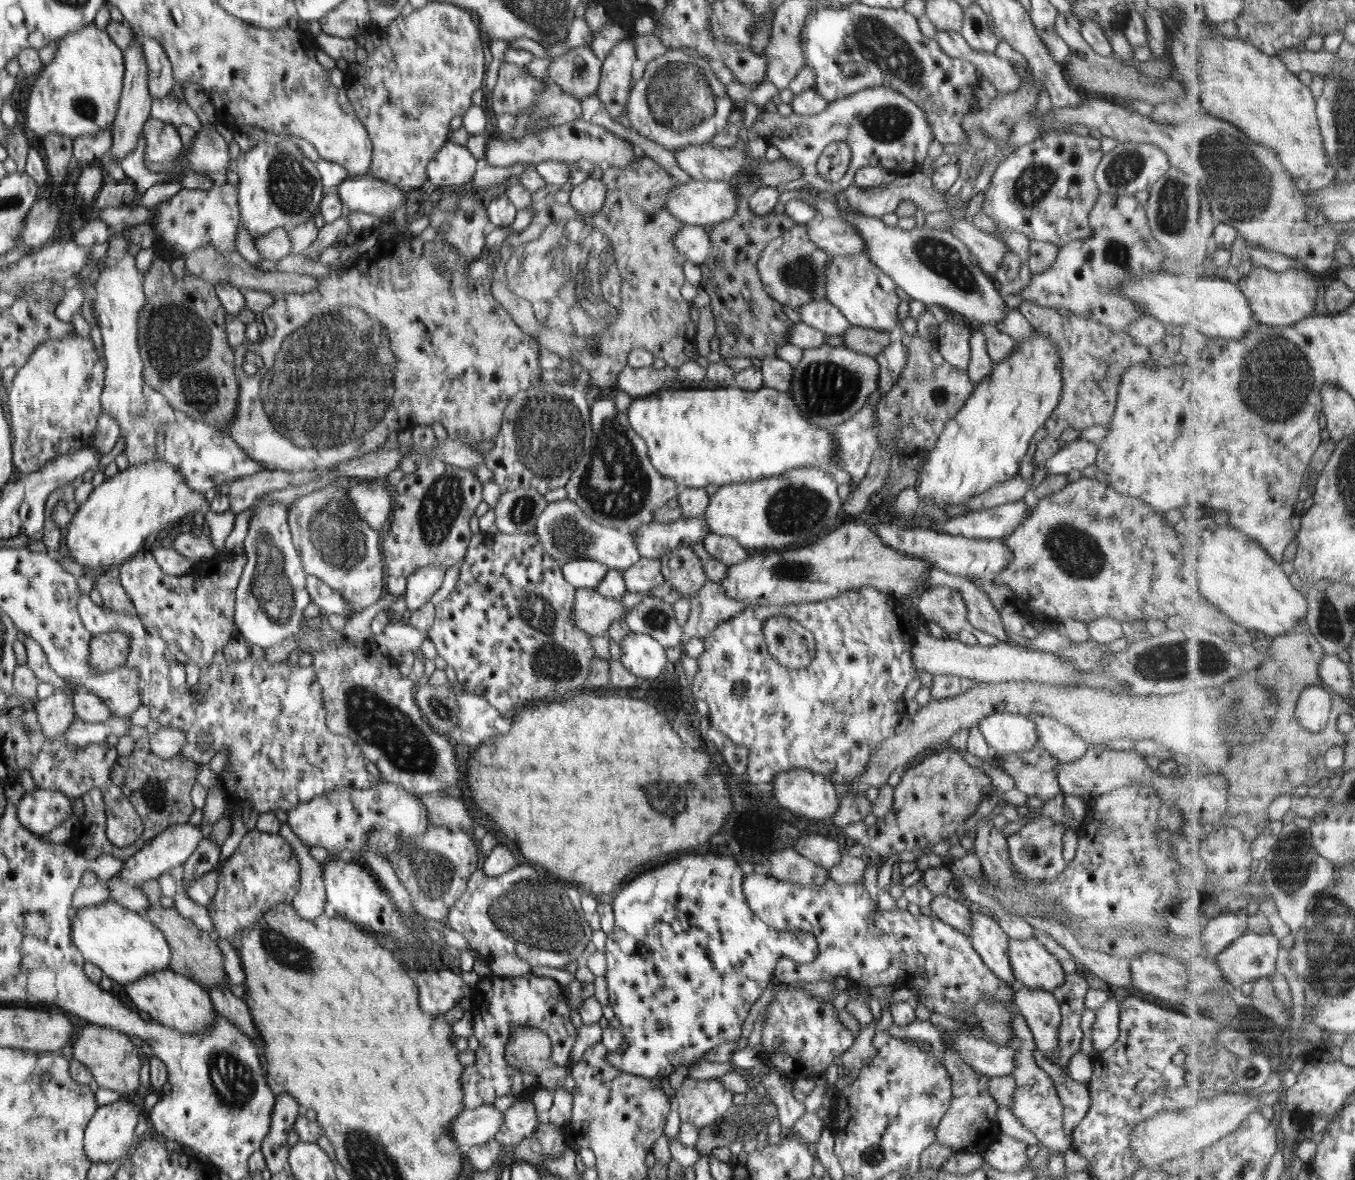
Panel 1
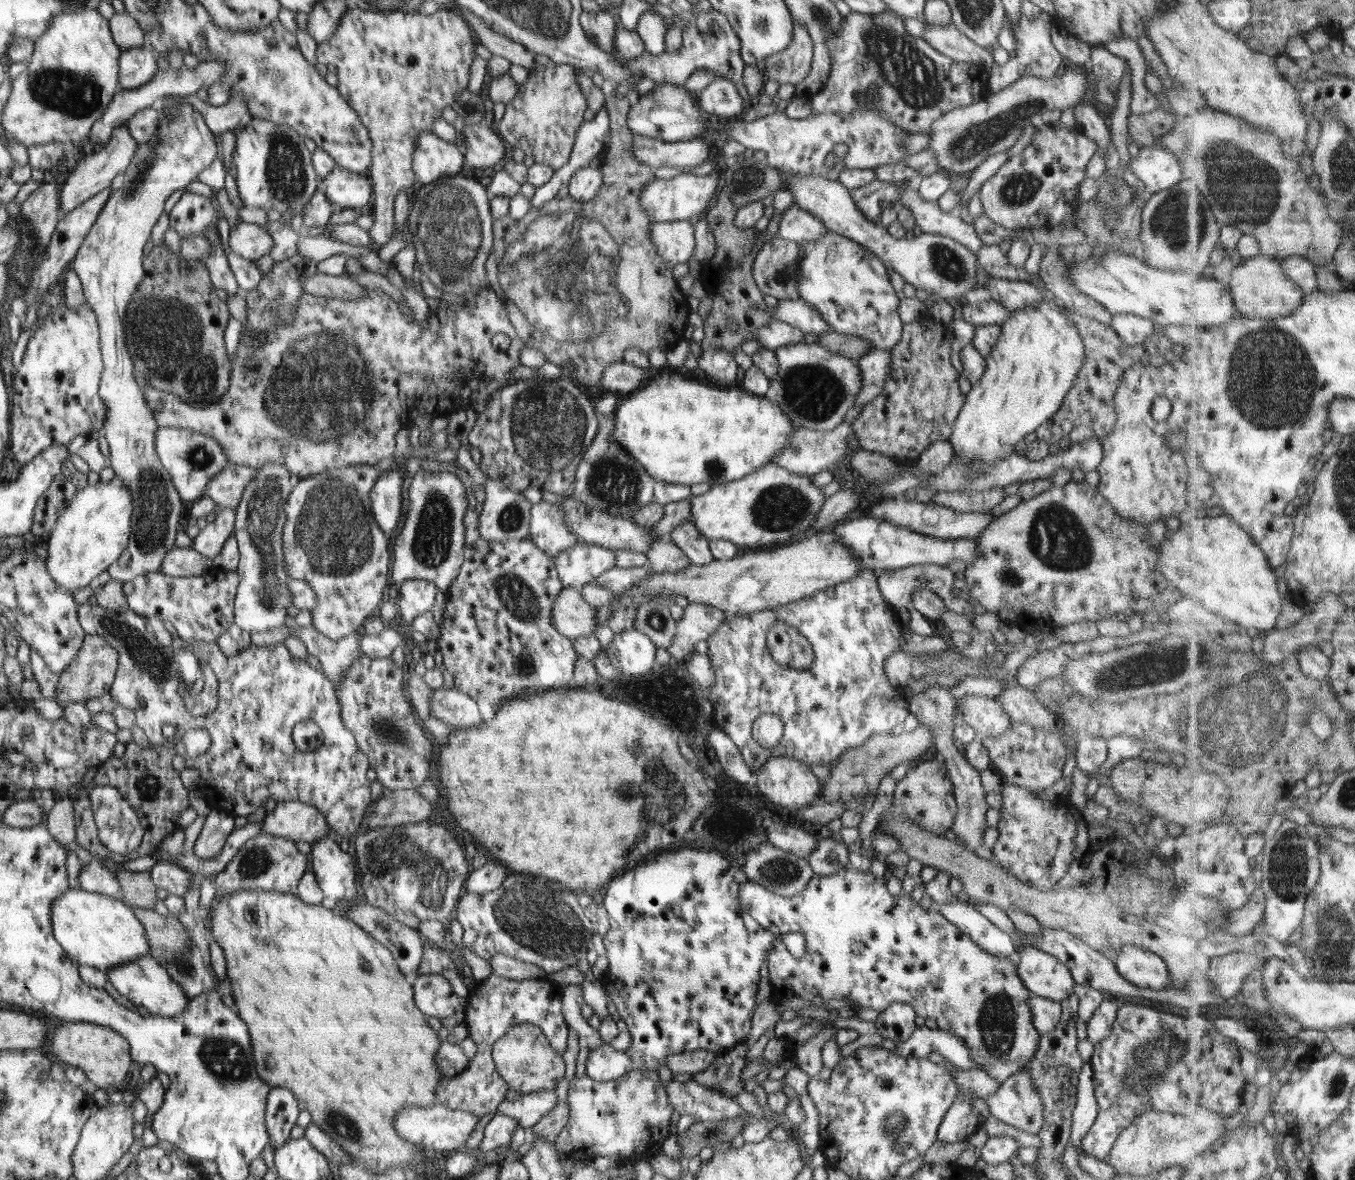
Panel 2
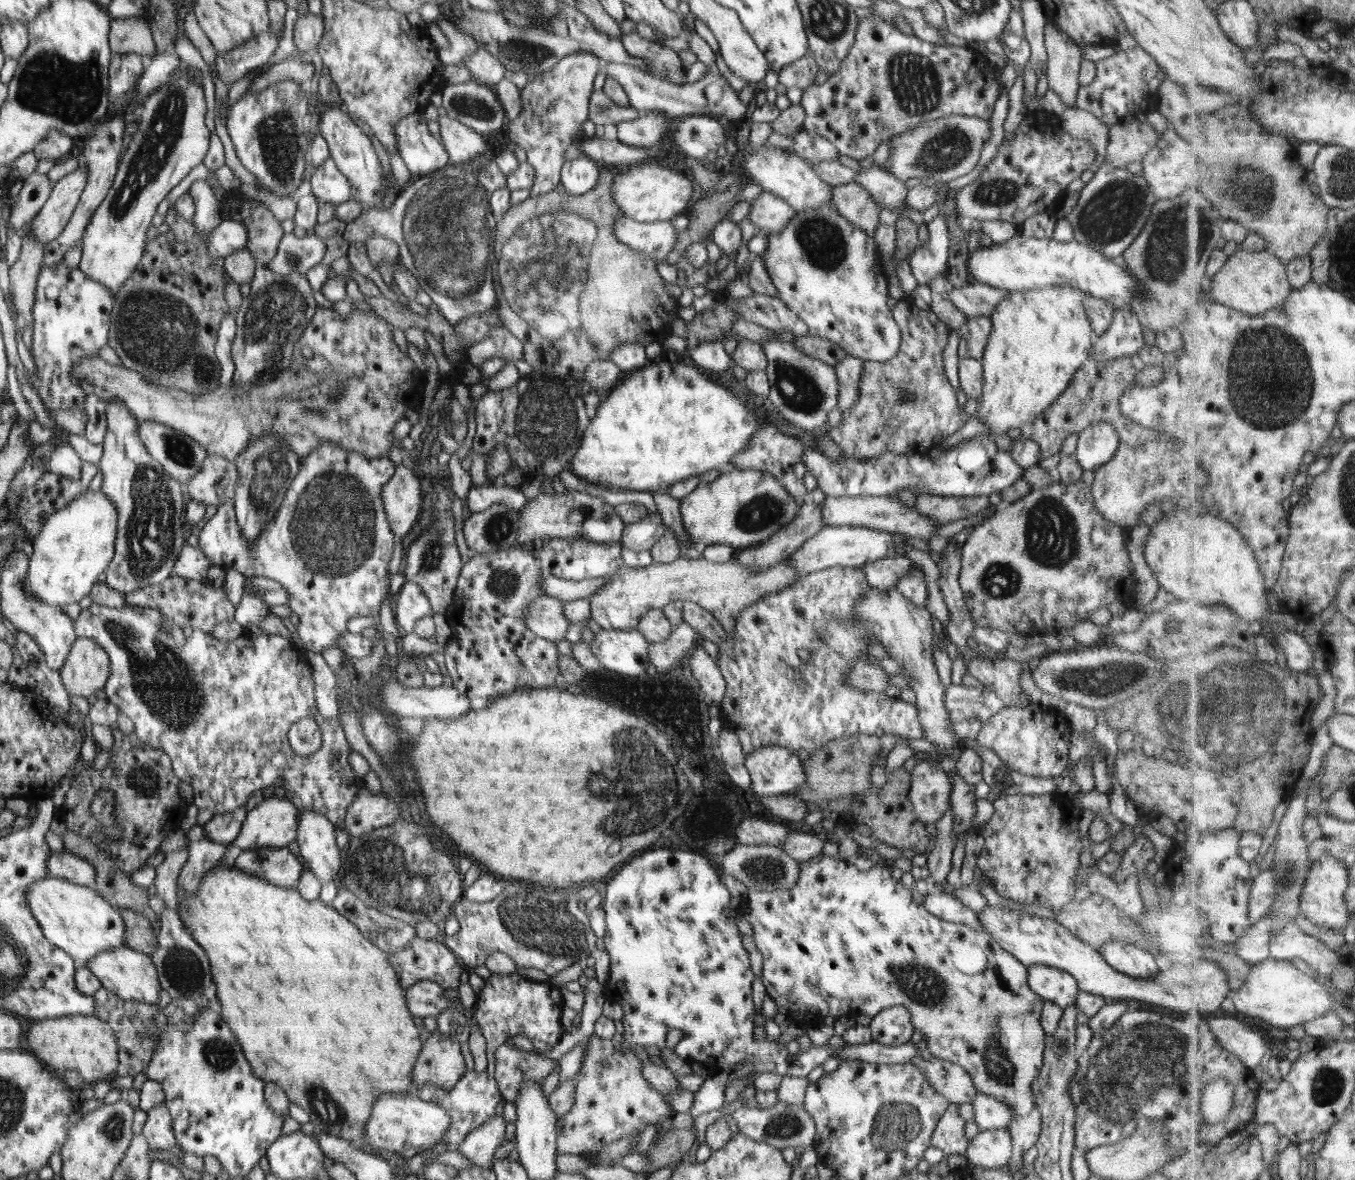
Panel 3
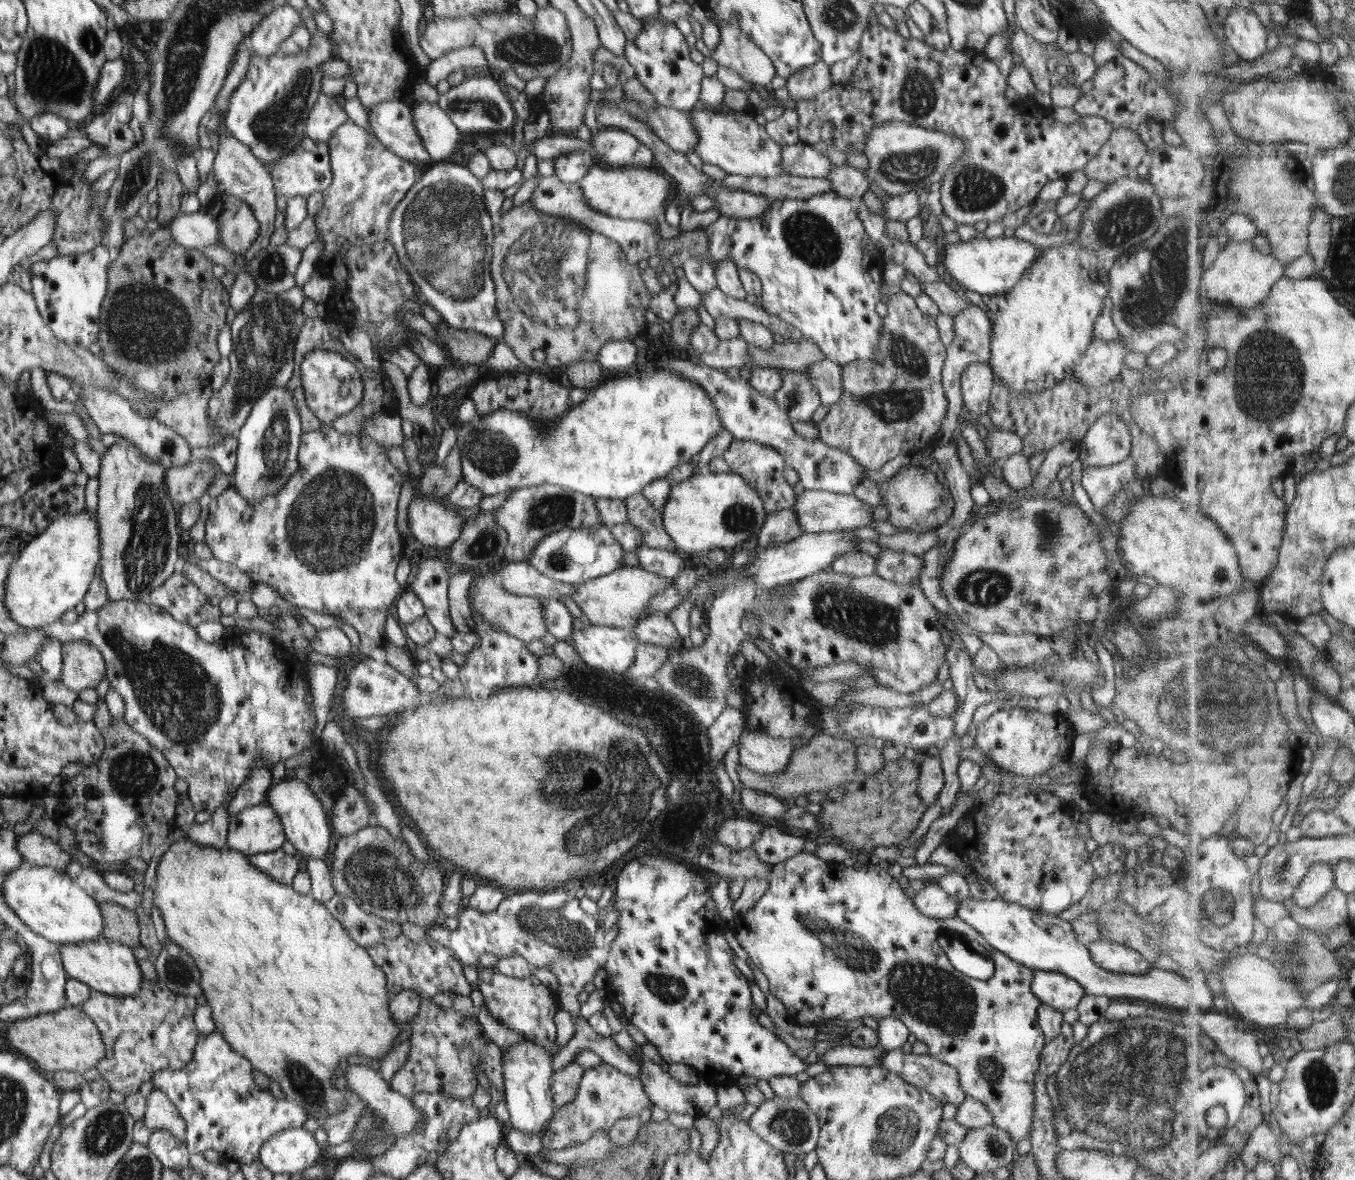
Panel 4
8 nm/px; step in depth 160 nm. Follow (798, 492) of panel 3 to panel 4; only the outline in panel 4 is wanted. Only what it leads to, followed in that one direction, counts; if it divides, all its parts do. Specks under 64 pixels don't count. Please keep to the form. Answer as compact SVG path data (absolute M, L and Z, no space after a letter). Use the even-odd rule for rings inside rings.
M732 439L723 452L723 457L730 466L730 470L742 475L748 486L765 500L765 511L768 515L782 509L791 509L795 505L796 492L784 479L784 457L774 447L756 441Z

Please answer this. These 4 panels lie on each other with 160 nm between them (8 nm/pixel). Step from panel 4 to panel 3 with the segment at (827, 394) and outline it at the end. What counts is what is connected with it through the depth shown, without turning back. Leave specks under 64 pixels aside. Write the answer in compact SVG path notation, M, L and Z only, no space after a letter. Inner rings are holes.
M847 356L838 364L834 364L839 380L837 410L853 408L860 392L861 374L866 361L863 358Z

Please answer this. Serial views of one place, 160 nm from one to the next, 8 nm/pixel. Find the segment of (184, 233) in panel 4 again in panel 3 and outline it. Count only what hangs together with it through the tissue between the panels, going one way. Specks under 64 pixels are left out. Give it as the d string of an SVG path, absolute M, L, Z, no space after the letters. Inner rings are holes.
M223 220L207 238L198 238L210 247L217 257L225 257L245 248L248 244L248 230L244 224L234 220Z

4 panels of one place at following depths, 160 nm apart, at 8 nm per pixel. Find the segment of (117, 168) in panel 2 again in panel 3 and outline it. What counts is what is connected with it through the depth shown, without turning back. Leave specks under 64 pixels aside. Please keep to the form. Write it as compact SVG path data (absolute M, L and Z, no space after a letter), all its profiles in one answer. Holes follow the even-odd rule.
M86 162L55 183L48 201L30 224L31 237L46 244L62 234L80 201L88 181Z

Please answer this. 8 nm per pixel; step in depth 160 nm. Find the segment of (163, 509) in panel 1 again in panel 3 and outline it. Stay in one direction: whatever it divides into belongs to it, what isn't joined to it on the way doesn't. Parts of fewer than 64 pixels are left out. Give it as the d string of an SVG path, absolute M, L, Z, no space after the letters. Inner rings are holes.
M86 489L70 504L49 516L42 530L34 537L33 554L29 558L29 576L26 580L26 592L38 601L66 608L69 604L78 603L84 594L91 592L98 582L100 574L107 569L116 553L115 541L118 537L119 512L114 501L111 501L101 490Z

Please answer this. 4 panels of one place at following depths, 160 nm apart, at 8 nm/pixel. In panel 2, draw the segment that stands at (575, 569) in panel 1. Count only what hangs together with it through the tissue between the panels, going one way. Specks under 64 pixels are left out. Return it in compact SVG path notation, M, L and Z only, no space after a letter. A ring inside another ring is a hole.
M579 541L553 557L563 588L579 588L595 582L607 570L616 566L612 550Z

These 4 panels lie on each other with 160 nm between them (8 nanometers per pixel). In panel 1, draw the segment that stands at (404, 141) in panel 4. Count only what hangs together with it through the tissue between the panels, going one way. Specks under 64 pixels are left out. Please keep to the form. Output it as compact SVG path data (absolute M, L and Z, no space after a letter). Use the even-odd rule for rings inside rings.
M448 140L426 166L426 174L428 174L428 181L438 188L458 189L469 187L476 165L476 158L466 146Z

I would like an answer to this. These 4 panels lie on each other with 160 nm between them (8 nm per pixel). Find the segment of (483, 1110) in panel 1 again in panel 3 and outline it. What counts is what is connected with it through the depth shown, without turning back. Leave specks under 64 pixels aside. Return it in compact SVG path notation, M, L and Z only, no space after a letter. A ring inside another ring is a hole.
M383 1094L372 1107L370 1121L364 1126L364 1142L359 1145L374 1153L381 1150L402 1152L437 1145L450 1129L450 1116L444 1108L422 1100L417 1094Z

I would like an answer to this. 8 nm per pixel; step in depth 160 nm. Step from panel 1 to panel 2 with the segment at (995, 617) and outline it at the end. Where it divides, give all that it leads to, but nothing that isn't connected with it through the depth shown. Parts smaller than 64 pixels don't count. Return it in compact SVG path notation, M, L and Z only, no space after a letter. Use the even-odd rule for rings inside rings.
M930 563L915 564L914 566L906 566L904 568L882 569L881 574L877 577L882 596L897 608L910 609L913 604L913 592L920 588L932 591L938 595L949 610L963 613L970 618L973 611L975 611L973 608L974 603L973 601L968 602L952 593L954 580L956 580L954 572L950 572L946 567Z

